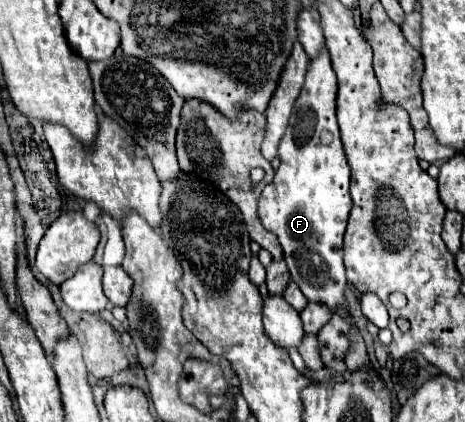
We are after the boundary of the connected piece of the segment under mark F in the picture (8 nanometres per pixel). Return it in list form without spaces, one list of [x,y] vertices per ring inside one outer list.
[[[322,48],[308,64],[302,92],[294,102],[288,128],[278,146],[280,166],[258,200],[260,220],[266,230],[278,236],[292,280],[308,300],[322,302],[330,308],[346,304],[342,236],[352,208],[348,192],[350,168],[336,122],[336,92],[336,74],[330,64],[330,54]]]

